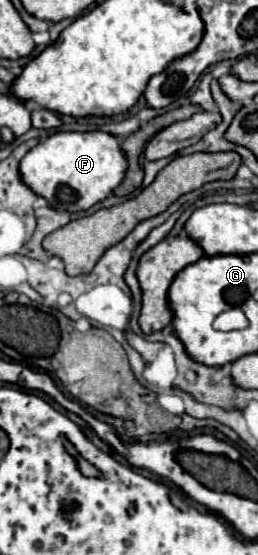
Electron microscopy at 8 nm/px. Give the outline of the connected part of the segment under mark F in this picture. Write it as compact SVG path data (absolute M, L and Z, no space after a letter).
M58 131L32 147L20 161L24 183L60 211L86 211L104 201L124 181L126 169L120 139L104 131Z

